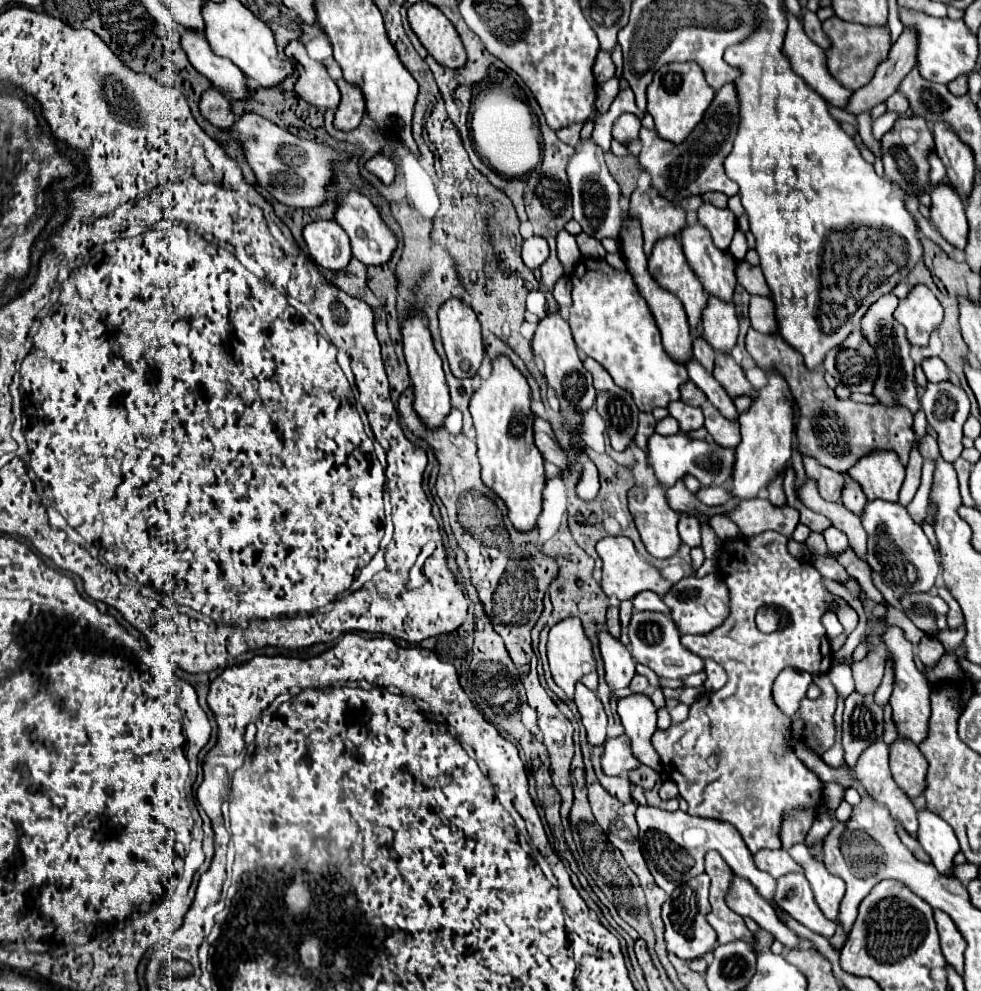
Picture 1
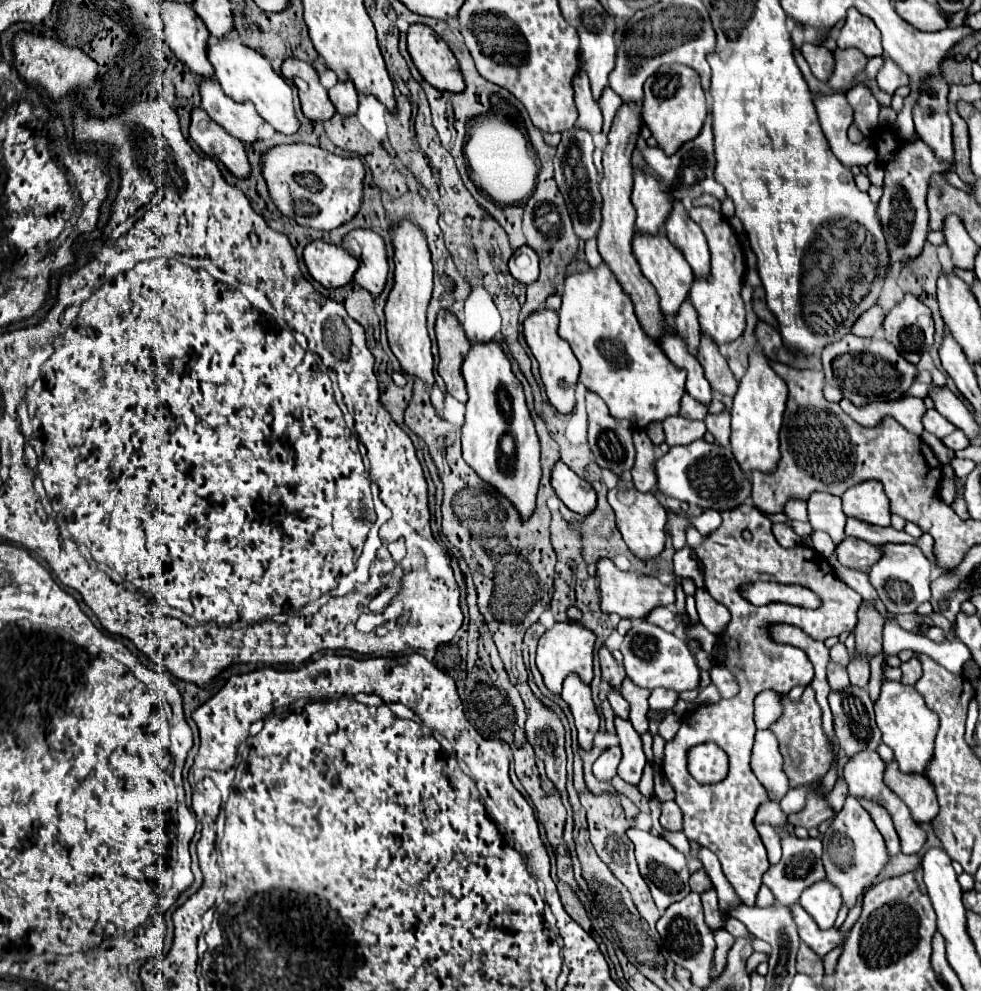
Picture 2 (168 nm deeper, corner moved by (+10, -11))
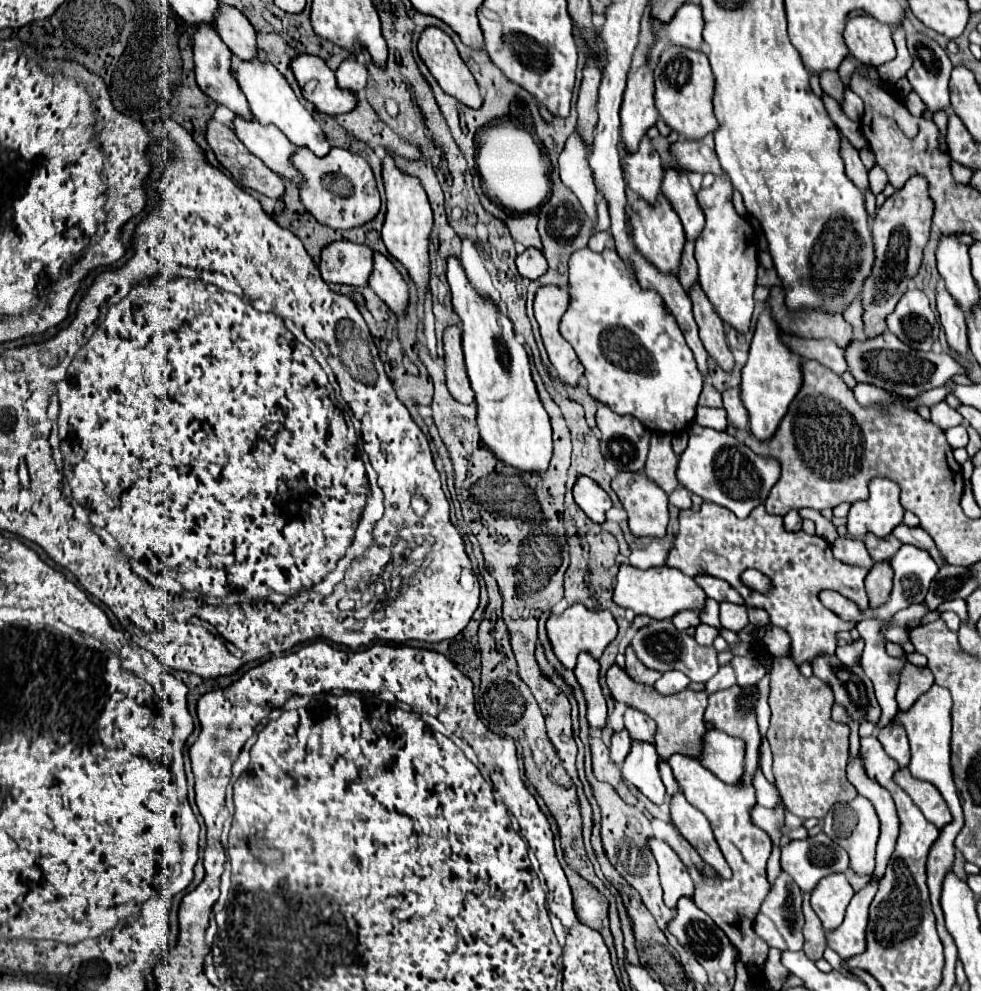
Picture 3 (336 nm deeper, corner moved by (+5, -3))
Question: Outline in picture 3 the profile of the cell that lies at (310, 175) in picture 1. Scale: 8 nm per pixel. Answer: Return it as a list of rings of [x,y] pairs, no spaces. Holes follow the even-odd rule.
[[[332,146],[326,156],[316,156],[308,148],[296,148],[290,156],[290,164],[302,176],[302,184],[298,184],[300,202],[320,224],[334,230],[348,230],[370,222],[378,214],[380,194],[372,168],[362,156],[336,146]]]

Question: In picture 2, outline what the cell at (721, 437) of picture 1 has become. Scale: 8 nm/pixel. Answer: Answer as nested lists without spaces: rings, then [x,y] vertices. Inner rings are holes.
[[[729,410],[713,416],[713,414],[707,414],[705,418],[705,424],[707,424],[707,430],[715,436],[715,442],[721,444],[721,446],[729,446],[729,432],[731,432],[731,420],[729,420]]]

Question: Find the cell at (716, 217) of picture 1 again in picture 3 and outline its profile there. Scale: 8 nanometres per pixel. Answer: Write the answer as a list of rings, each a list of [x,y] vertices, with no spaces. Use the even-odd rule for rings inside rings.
[[[718,176],[714,184],[700,190],[698,204],[706,216],[706,228],[696,240],[696,262],[700,268],[700,286],[714,304],[716,314],[738,332],[748,332],[754,312],[754,286],[758,268],[758,248],[752,226],[736,214],[732,206],[732,184],[726,176]]]

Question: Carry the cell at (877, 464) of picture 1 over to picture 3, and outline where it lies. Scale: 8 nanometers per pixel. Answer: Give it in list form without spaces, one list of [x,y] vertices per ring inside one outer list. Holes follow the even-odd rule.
[[[874,478],[870,480],[870,496],[858,500],[848,512],[848,534],[860,538],[866,532],[886,536],[894,526],[902,522],[904,508],[898,500],[898,486],[892,480]]]

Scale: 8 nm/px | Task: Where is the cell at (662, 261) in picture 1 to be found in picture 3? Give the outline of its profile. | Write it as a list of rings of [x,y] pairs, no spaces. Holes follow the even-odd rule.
[[[660,194],[656,206],[646,204],[642,198],[634,200],[628,208],[628,216],[630,216],[630,224],[632,224],[632,240],[638,252],[642,252],[642,256],[656,266],[662,274],[678,274],[680,270],[680,260],[682,260],[682,252],[684,252],[684,244],[686,244],[686,234],[682,228],[682,222],[678,220],[676,212],[668,206],[668,200]]]

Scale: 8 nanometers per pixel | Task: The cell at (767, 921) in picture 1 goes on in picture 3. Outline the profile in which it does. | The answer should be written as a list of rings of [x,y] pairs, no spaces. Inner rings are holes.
[[[682,792],[674,794],[670,800],[670,816],[680,834],[698,850],[702,860],[710,864],[722,878],[730,878],[732,872],[718,848],[718,842],[712,834],[708,820],[694,806],[686,802]]]

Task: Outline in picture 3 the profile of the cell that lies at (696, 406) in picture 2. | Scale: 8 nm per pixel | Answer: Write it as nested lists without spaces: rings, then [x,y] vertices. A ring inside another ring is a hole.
[[[706,382],[702,388],[698,406],[722,406],[722,394],[710,382]]]

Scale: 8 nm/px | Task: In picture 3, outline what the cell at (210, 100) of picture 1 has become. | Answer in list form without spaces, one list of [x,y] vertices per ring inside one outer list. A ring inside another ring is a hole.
[[[210,118],[206,124],[206,140],[214,150],[218,162],[234,176],[234,180],[242,186],[250,186],[264,196],[280,198],[284,192],[284,184],[280,178],[262,164],[254,154],[246,152],[244,144],[236,138],[236,134],[226,126]]]

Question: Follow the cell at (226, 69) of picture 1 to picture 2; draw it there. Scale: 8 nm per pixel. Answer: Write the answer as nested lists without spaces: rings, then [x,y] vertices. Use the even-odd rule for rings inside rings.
[[[201,80],[199,86],[203,110],[231,136],[241,140],[245,146],[253,146],[259,140],[257,130],[263,124],[253,104],[237,104],[235,100],[225,96],[217,80]]]

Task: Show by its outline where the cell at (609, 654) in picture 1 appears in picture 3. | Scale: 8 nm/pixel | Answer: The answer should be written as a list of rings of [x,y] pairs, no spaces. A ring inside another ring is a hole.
[[[628,706],[626,708],[626,714],[624,714],[624,722],[626,722],[626,730],[630,732],[630,736],[634,740],[646,740],[646,742],[652,742],[654,744],[656,724],[644,712]]]

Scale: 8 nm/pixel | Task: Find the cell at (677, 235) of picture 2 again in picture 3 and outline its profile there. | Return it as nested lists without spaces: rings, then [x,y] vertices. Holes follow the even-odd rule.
[[[666,168],[662,194],[668,198],[672,210],[684,224],[688,240],[696,240],[704,230],[704,212],[696,202],[696,194],[688,182],[688,176],[676,168]]]

